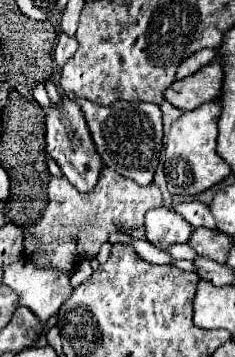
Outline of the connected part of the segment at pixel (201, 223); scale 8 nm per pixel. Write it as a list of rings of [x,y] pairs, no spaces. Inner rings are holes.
[[[199,201],[191,203],[179,203],[173,207],[179,215],[183,215],[185,221],[189,221],[193,227],[207,227],[211,231],[217,231],[217,223],[211,215],[211,209]]]

